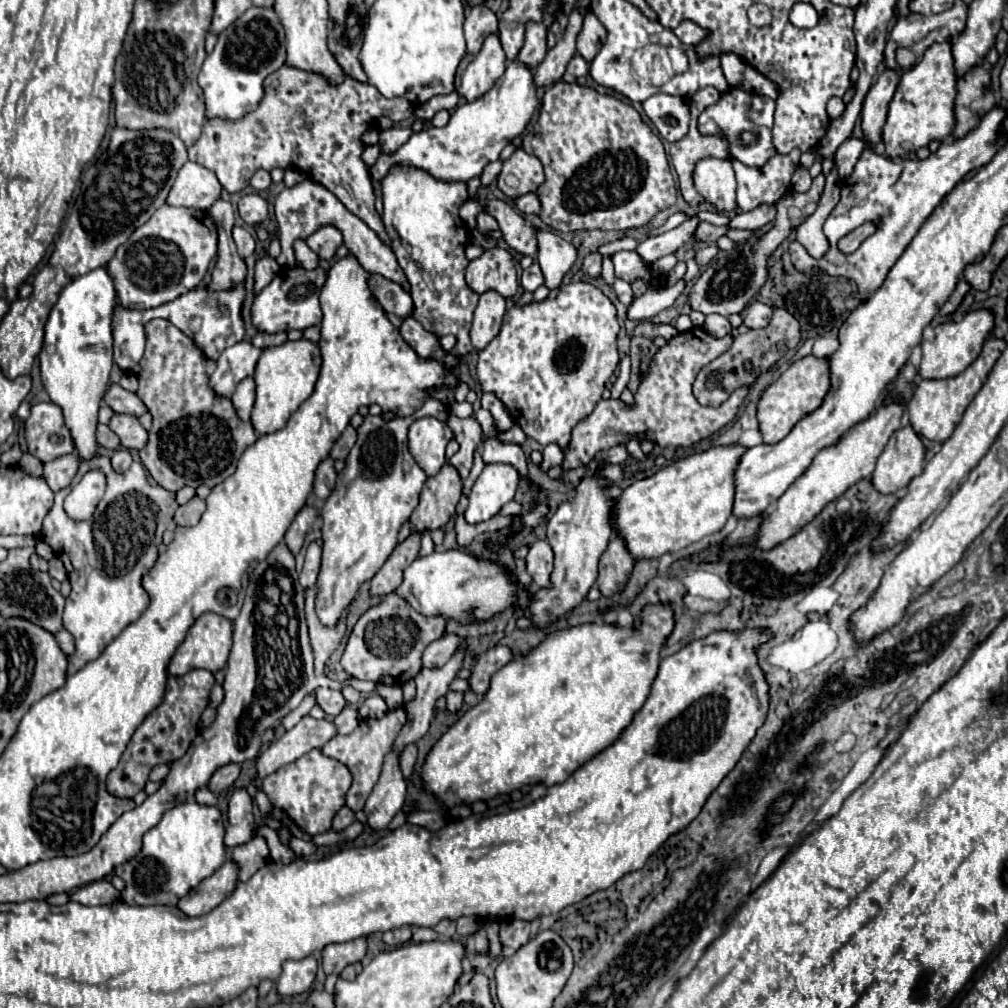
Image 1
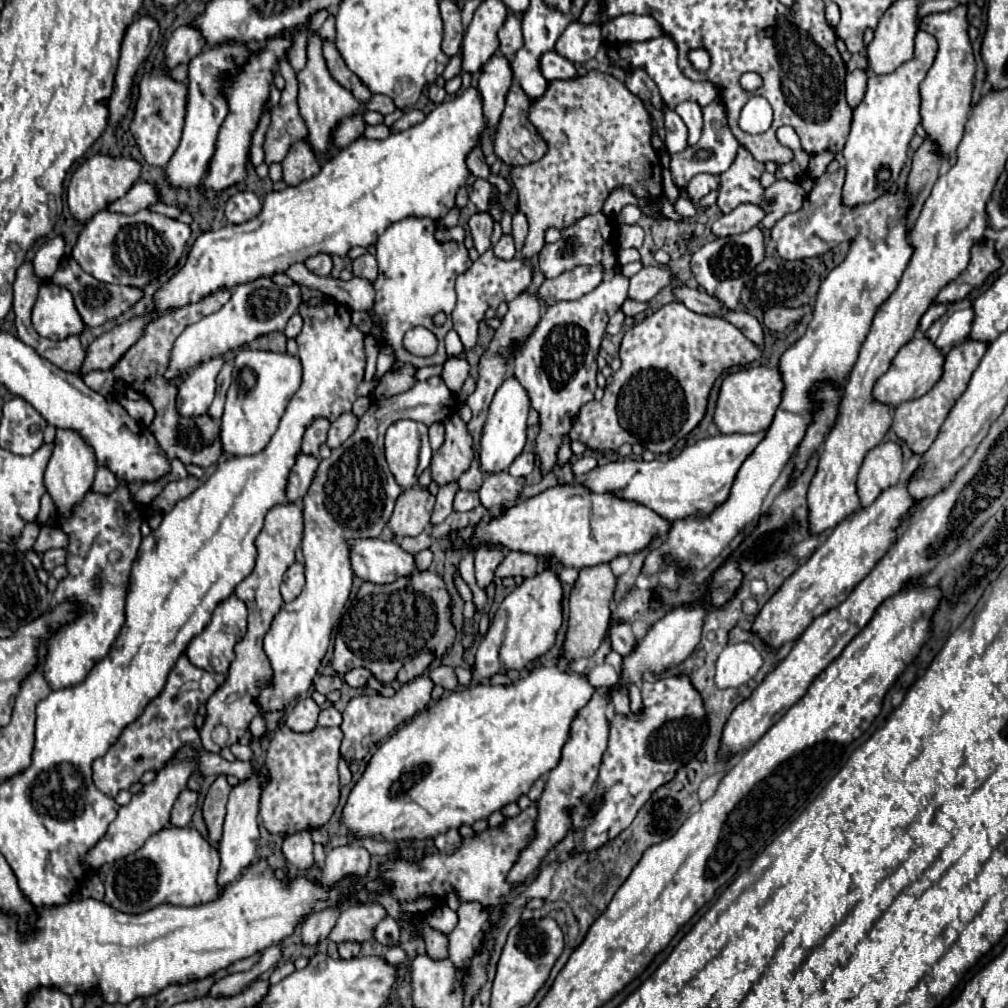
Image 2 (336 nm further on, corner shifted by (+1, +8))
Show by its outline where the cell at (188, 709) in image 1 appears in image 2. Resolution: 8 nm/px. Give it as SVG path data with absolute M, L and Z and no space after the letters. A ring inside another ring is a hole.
M183 654L177 664L173 666L173 670L169 672L167 684L163 688L163 692L145 708L145 712L133 722L129 724L123 734L119 736L119 740L109 748L109 752L101 758L97 758L93 762L93 782L95 786L115 798L119 794L119 790L127 790L133 782L139 782L143 772L147 770L161 770L165 766L165 762L169 762L175 752L185 746L191 744L195 746L197 754L201 756L199 760L199 772L209 776L209 774L225 774L225 776L237 776L241 780L247 780L253 774L253 764L251 762L227 762L223 760L219 754L211 754L205 752L199 744L199 732L195 728L195 714L199 704L207 702L207 698L225 682L225 676L217 674L217 672L205 672L197 666L193 666L187 656Z

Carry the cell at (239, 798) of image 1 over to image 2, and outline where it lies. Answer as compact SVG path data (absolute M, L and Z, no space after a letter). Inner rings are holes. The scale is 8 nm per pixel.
M219 776L213 786L209 788L207 796L205 796L205 804L203 804L203 818L205 824L209 828L209 838L213 840L221 840L221 830L223 830L223 820L225 820L225 806L227 806L227 798L229 798L231 786L227 782L225 776Z

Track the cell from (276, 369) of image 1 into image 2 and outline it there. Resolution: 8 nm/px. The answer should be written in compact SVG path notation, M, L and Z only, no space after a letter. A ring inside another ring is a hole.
M241 350L233 362L233 382L227 392L225 412L221 418L221 442L225 454L257 454L261 452L279 426L279 418L287 408L287 402L301 386L303 366L299 356L265 352L265 350Z

